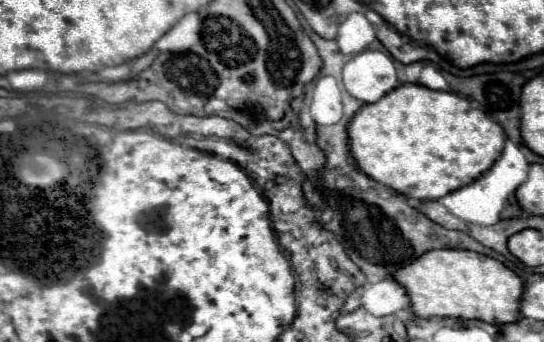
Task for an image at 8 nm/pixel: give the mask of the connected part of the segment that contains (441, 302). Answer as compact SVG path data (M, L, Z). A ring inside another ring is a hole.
M453 248L431 250L427 252L427 256L421 256L419 260L415 260L415 264L409 264L407 268L401 268L399 272L395 272L395 280L407 288L407 294L411 298L411 310L421 318L431 318L431 316L451 316L451 318L463 318L463 320L475 318L489 324L511 324L521 320L519 306L521 306L521 296L525 288L523 280L499 260L471 250L453 250Z

